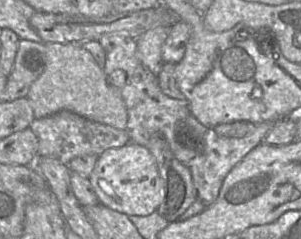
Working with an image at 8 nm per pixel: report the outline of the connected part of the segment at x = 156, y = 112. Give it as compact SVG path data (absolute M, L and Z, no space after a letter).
M112 32L103 35L99 42L106 52L106 60L102 68L107 75L108 82L120 90L126 105L128 120L125 129L129 135L132 130L144 129L148 134L158 134L163 137L175 158L190 170L193 184L197 190L197 199L202 201L205 207L211 205L218 197L219 190L227 174L245 155L262 143L263 138L274 127L276 122L266 121L259 123L251 133L241 138L221 137L217 135L214 128L204 126L194 117L186 100L173 99L163 93L157 76L149 71L141 62L137 53L136 39Z

